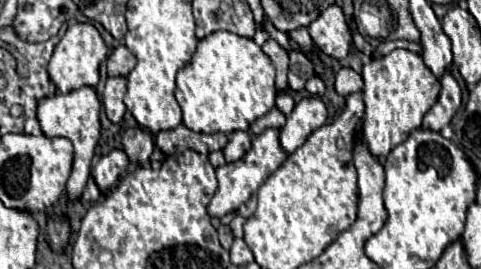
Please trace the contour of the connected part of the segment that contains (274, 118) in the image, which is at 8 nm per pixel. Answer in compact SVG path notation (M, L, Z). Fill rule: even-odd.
M274 107L263 117L257 119L250 127L251 131L259 135L268 128L281 128L286 123L287 116Z

